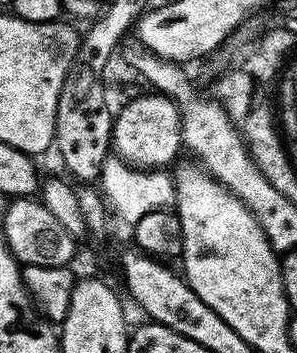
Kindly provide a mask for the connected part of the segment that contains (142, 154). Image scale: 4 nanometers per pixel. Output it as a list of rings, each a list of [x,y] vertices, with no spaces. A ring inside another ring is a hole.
[[[147,92],[144,98],[132,97],[121,112],[114,115],[114,126],[112,128],[111,141],[113,150],[116,155],[130,164],[138,168],[167,168],[176,161],[179,150],[183,146],[182,138],[182,122],[179,119],[179,108],[176,103],[172,102],[168,97],[163,97],[160,93]]]

